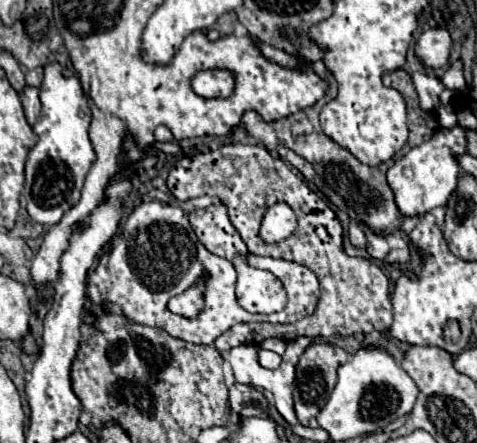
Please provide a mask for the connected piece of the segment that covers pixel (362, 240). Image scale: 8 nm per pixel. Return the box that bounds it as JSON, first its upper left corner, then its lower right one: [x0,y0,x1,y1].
[349,224,367,248]

